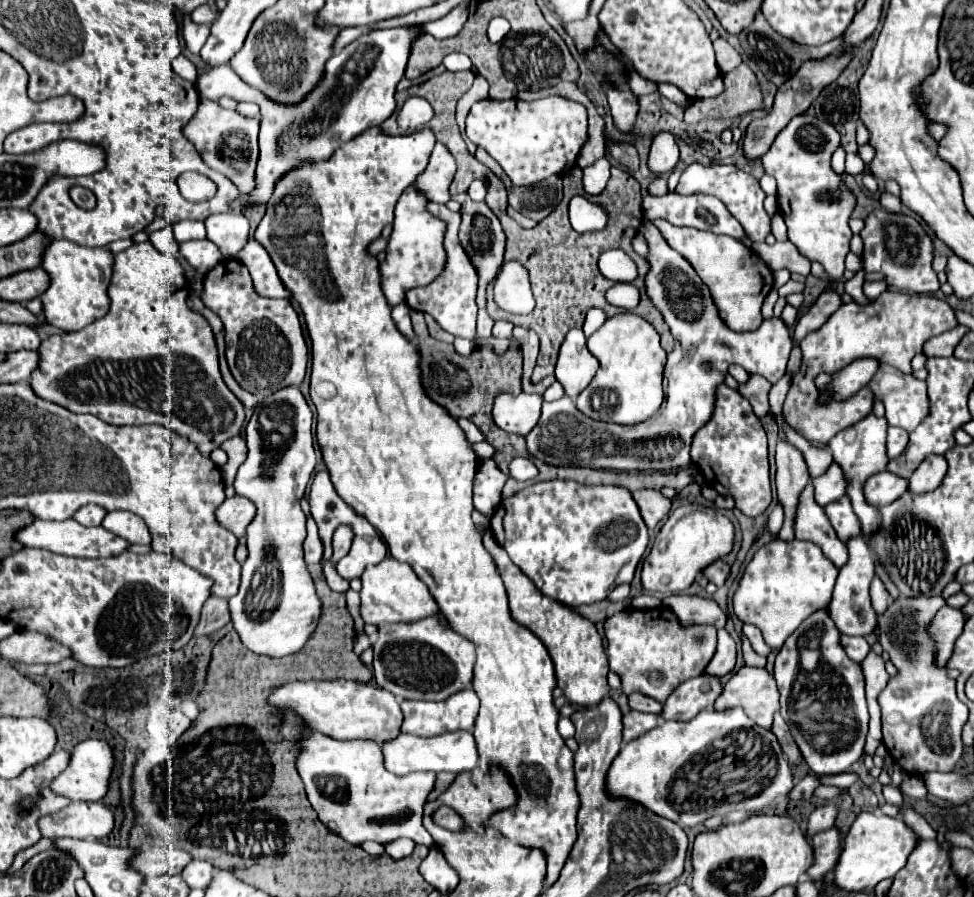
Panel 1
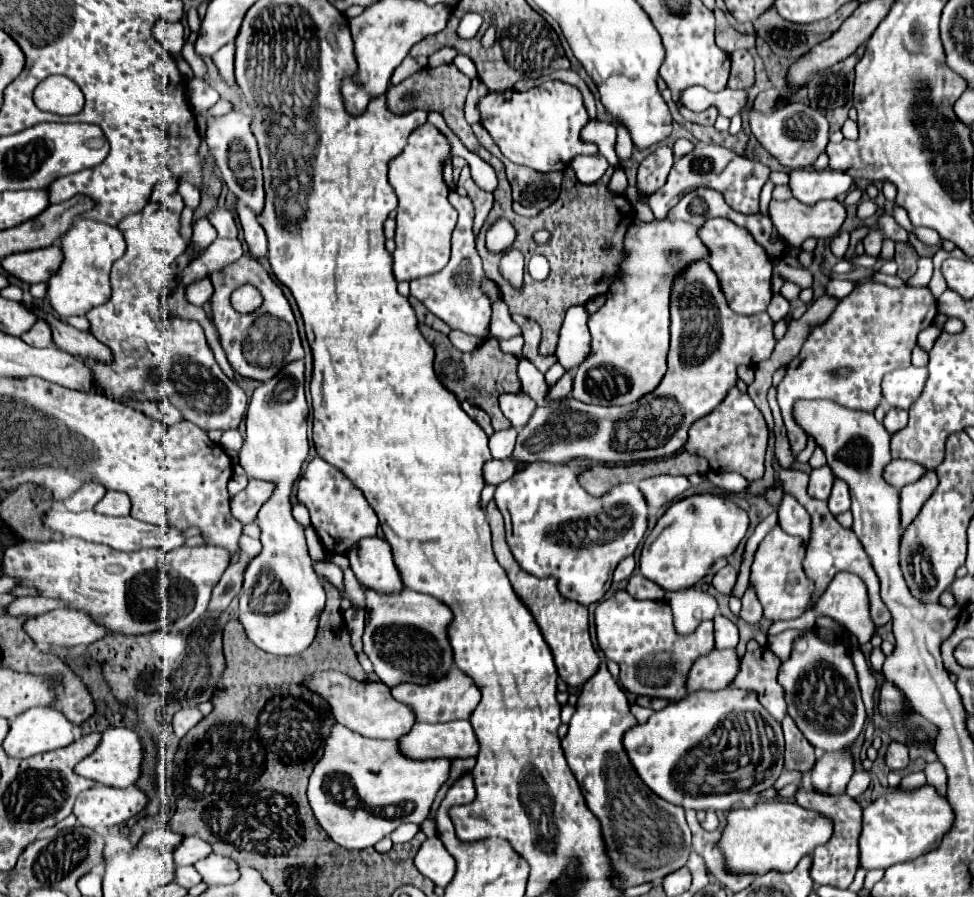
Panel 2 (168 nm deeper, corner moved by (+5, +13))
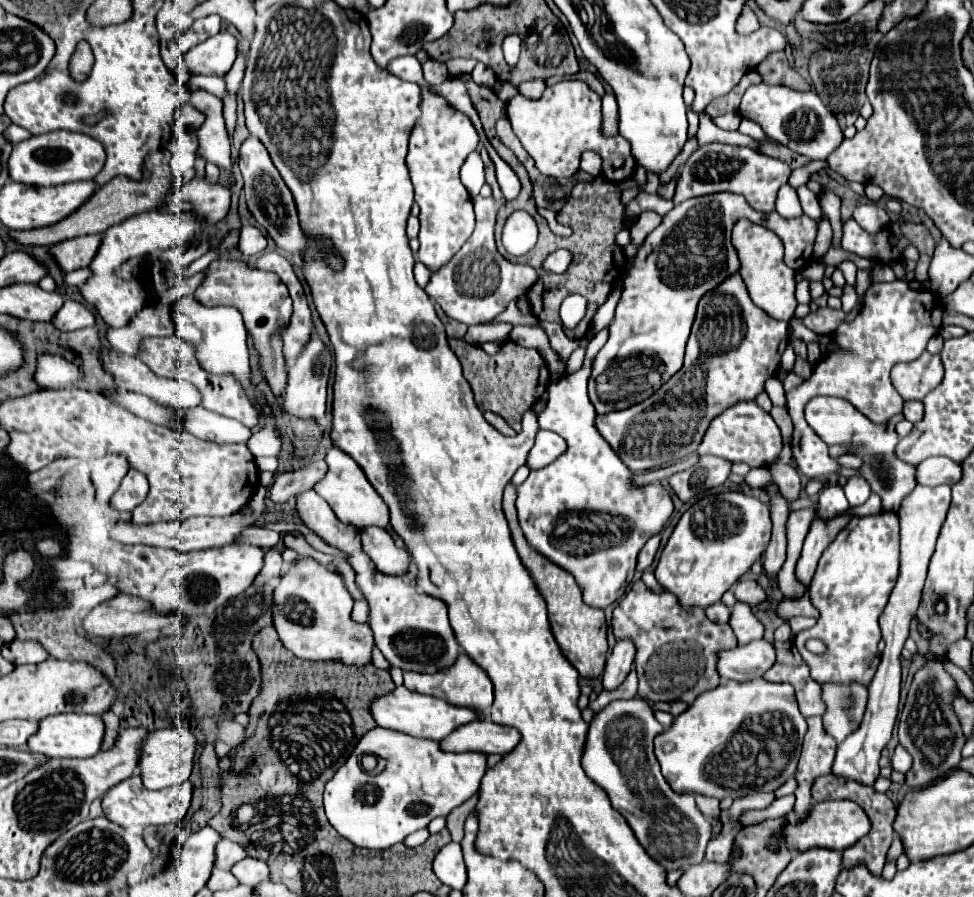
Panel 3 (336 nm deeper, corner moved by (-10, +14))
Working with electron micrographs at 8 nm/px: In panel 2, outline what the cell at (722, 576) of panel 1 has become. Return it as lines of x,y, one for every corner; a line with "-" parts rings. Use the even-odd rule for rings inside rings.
726,565
726,567
722,567
722,569
714,575
712,585
714,585
716,589
720,589
722,593
726,593
726,595
728,595
728,593
732,591
734,583
736,583
736,577
738,577
736,569
734,569
732,565

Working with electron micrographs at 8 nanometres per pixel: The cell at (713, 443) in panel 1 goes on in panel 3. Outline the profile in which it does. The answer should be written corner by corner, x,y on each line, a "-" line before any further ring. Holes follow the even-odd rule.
753,400
751,402
739,402
731,408
727,408
727,412
721,412
711,426
707,428
703,442
699,446
699,454
713,454
719,458
725,458
729,462
745,462
751,468
761,468
761,466
769,466
771,462
775,462
777,454
781,452
781,432
777,428
777,424
773,422
773,418
763,412

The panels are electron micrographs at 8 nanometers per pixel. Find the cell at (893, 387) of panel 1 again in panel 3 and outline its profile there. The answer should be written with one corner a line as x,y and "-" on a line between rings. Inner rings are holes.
923,352
913,362
895,364
891,370
891,382
903,400
923,400
943,380
941,358

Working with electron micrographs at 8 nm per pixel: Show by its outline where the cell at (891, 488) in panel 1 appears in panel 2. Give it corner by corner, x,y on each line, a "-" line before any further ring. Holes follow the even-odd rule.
892,459
886,467
884,467
884,481
888,481
892,487
902,489
904,485
916,481
918,477
922,477
926,469
914,461
906,461
906,459

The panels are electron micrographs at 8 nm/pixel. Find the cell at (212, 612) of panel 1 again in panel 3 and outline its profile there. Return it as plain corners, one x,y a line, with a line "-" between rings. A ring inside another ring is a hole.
277,548
267,550
267,554
265,554
265,566
259,572
259,576
255,578
255,584
263,584
265,586
265,584
271,584
273,580
277,580
279,574
281,574
281,564
283,564
281,550
277,550

